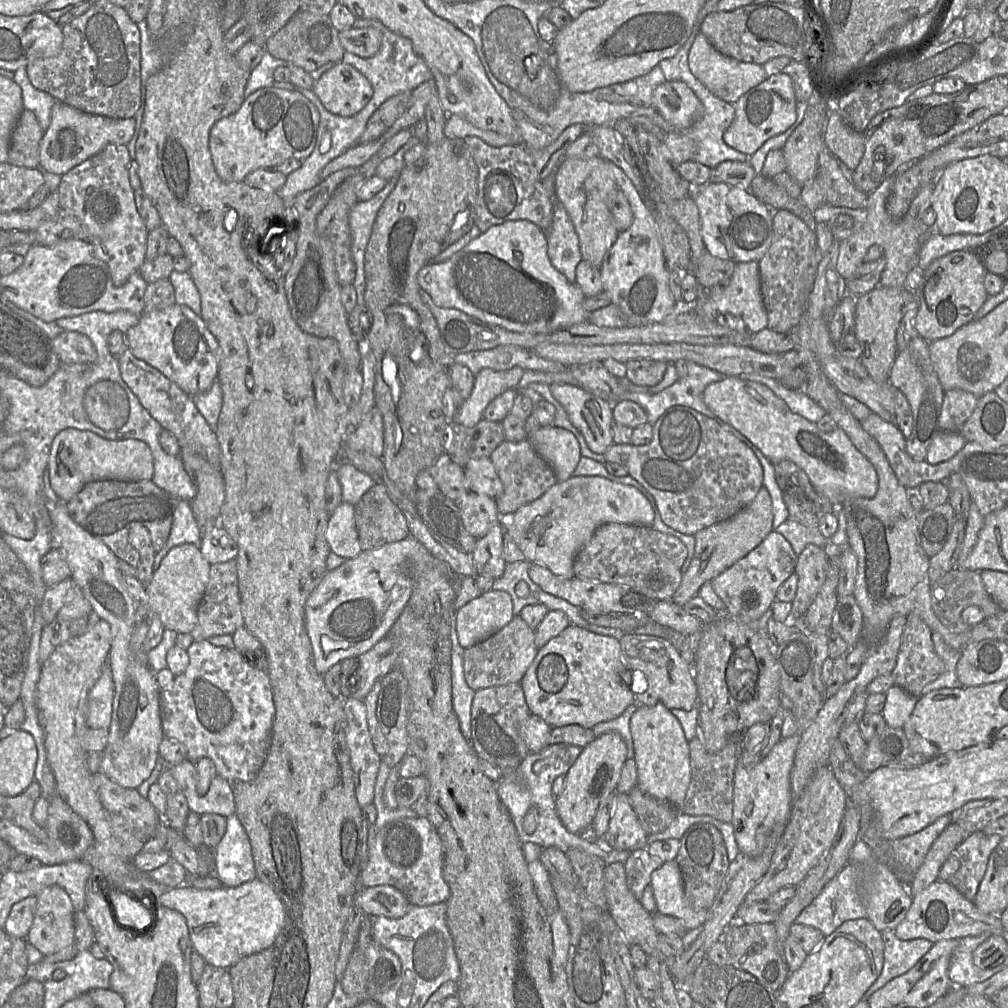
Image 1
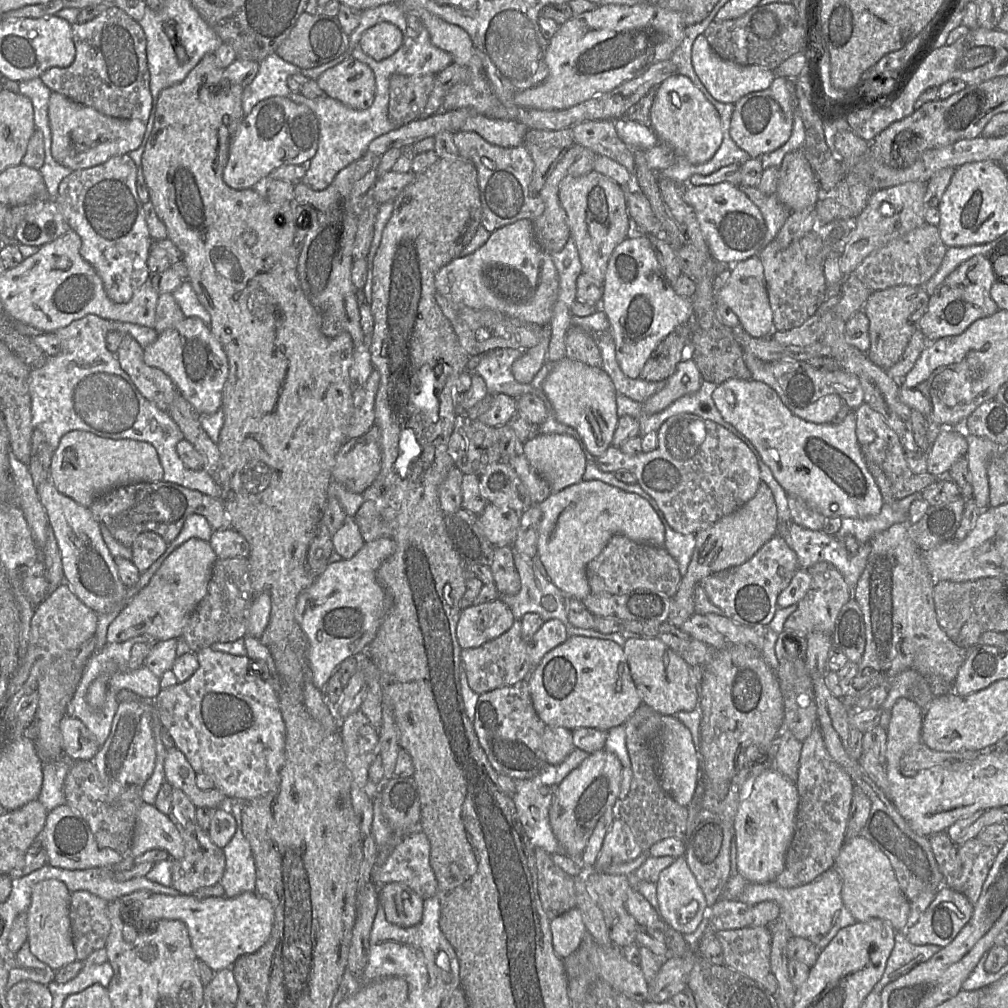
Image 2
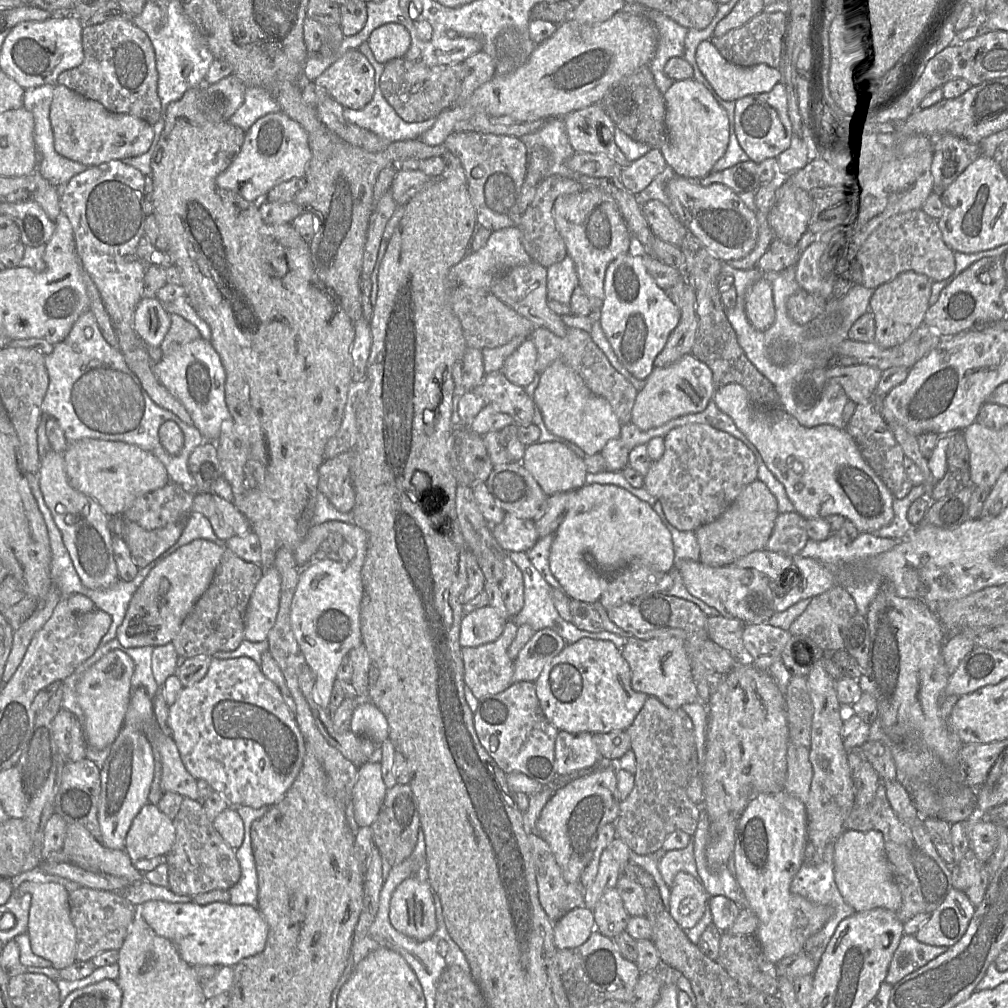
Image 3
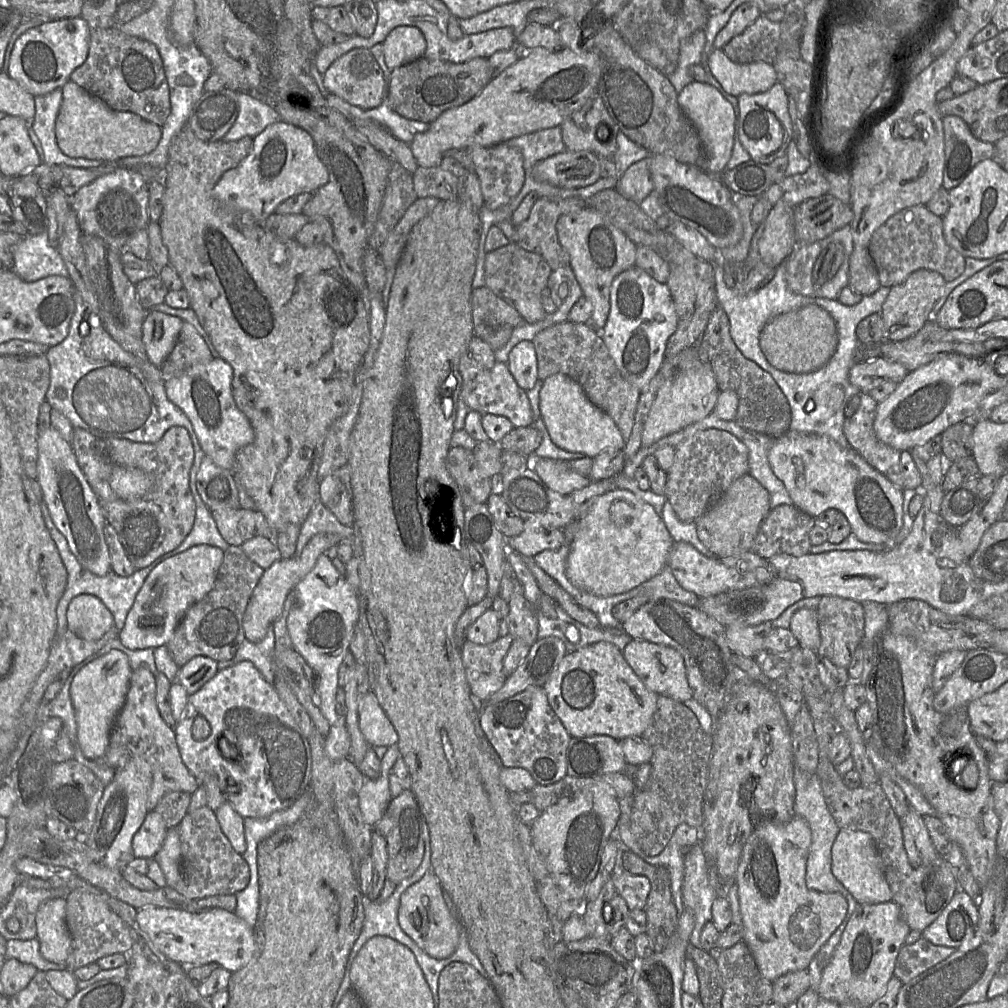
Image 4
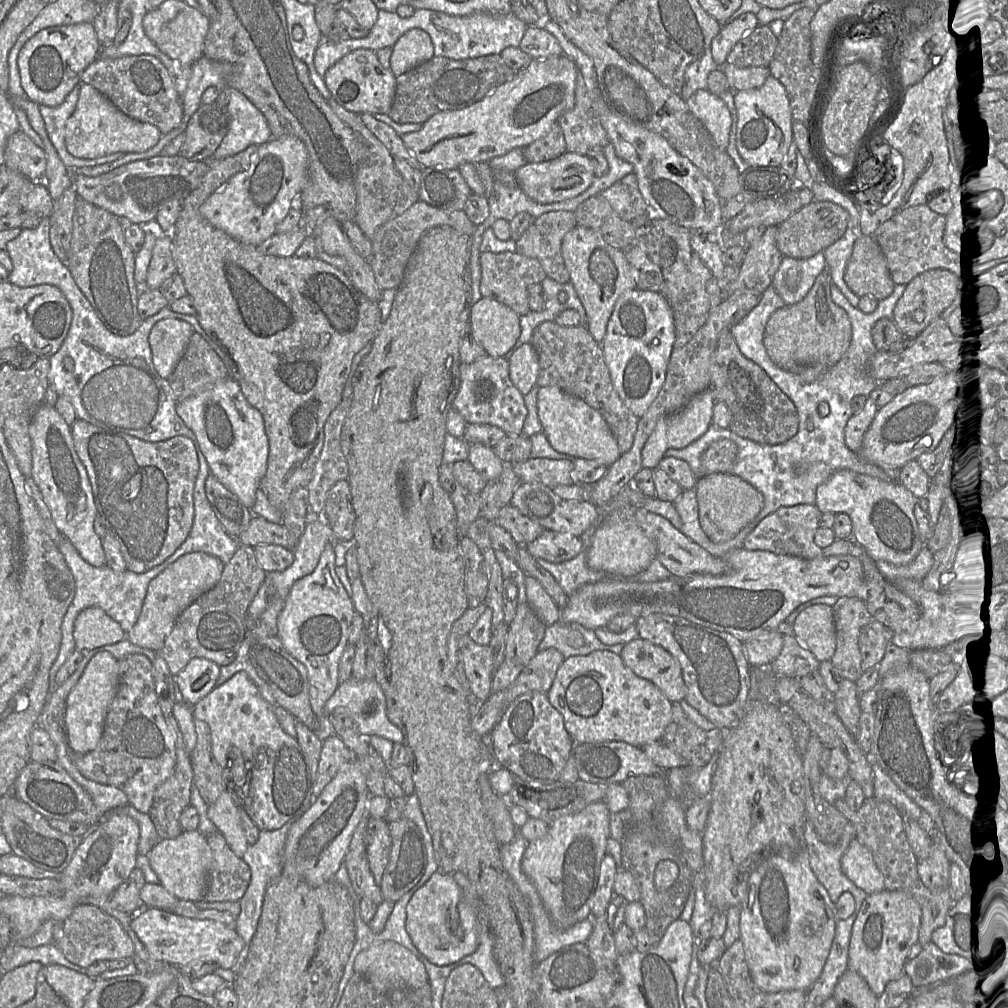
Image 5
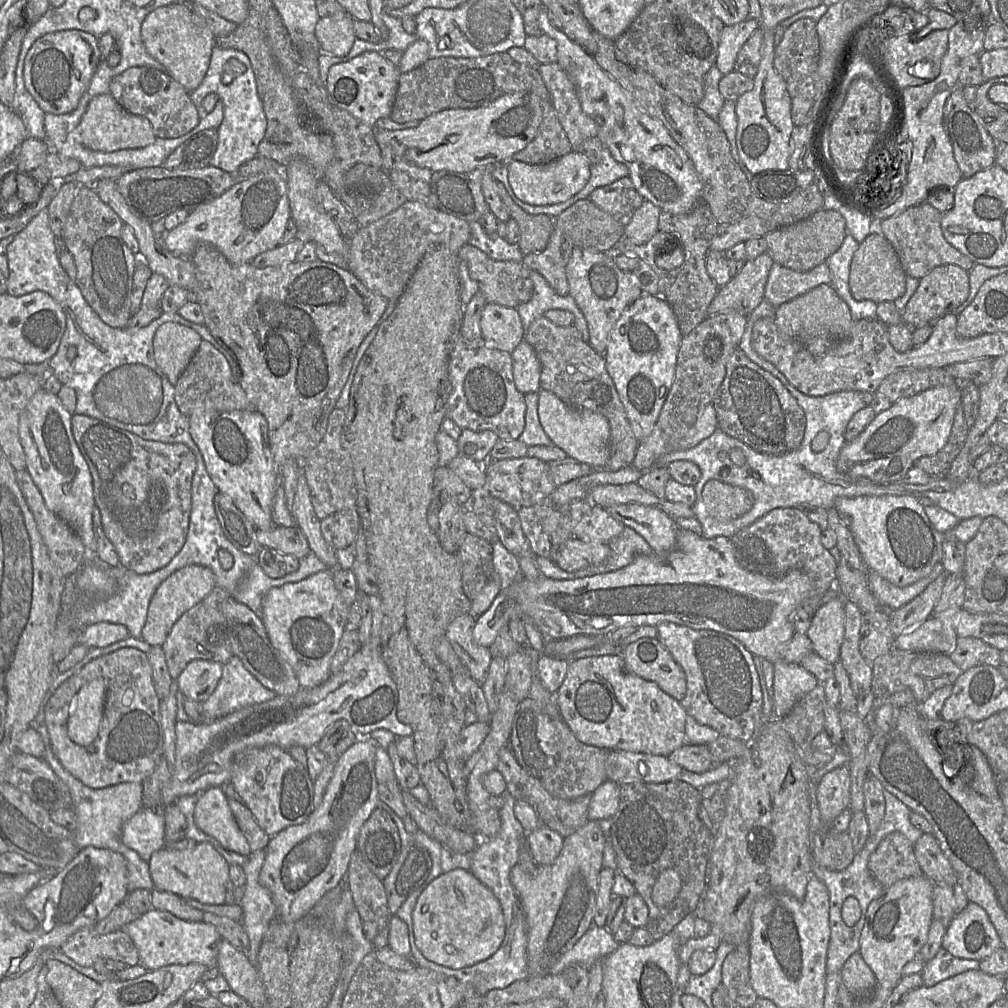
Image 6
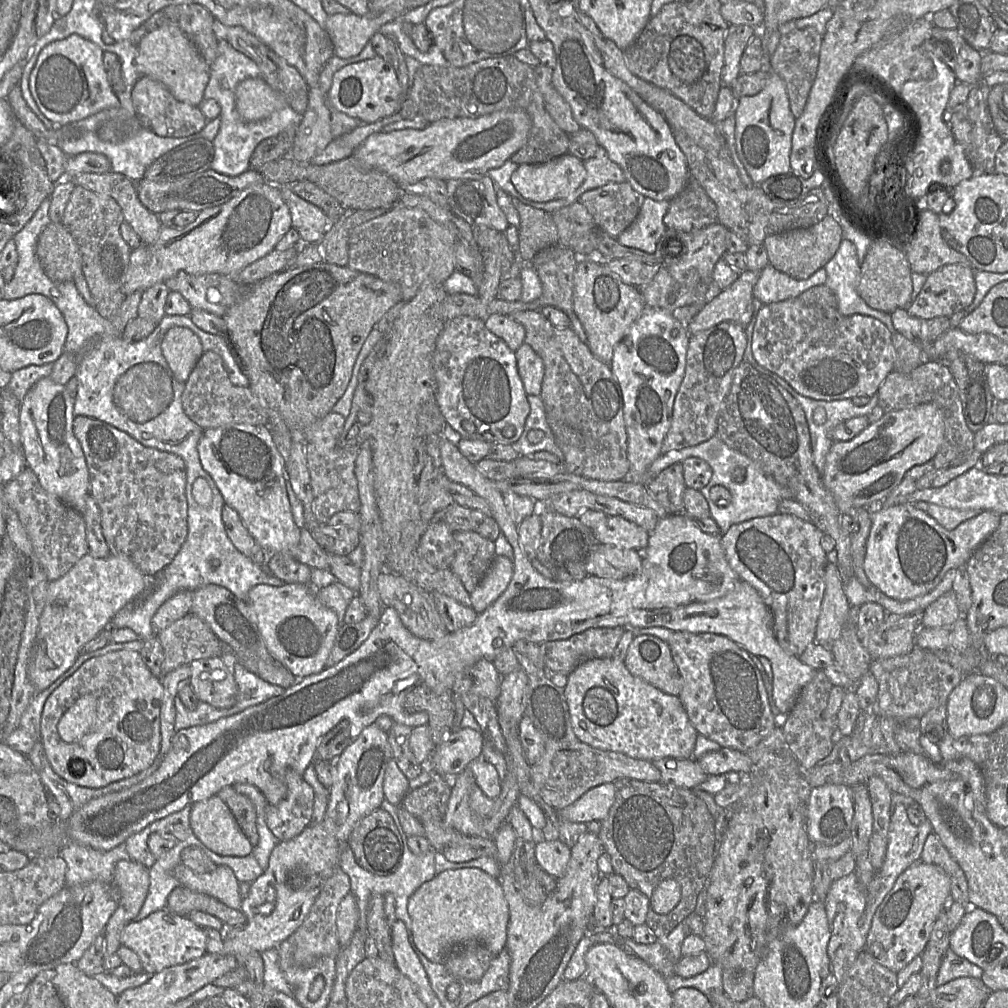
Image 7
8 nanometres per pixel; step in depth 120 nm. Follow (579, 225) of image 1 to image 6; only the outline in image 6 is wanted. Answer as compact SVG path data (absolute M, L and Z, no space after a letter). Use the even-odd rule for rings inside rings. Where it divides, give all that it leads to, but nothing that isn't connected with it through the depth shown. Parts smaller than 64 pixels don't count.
M574 247L566 266L566 275L569 283L569 295L575 300L587 322L590 335L589 344L597 353L604 356L610 334L622 313L639 297L649 294L643 294L639 283L633 275L617 267L614 261L614 255L609 252Z

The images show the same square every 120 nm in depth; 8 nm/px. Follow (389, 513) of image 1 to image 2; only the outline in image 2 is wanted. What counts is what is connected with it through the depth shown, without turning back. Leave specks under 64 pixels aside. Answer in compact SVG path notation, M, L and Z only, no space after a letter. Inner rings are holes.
M374 499L365 500L353 520L358 526L364 542L378 538L392 538L392 524L382 515L382 506Z

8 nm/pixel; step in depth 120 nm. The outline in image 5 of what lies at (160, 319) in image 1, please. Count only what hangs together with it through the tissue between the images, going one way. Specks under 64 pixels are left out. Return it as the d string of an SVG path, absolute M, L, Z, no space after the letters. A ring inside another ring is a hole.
M228 377L210 389L178 402L176 411L196 436L211 474L250 509L267 470L269 443L263 416L248 403L239 383Z

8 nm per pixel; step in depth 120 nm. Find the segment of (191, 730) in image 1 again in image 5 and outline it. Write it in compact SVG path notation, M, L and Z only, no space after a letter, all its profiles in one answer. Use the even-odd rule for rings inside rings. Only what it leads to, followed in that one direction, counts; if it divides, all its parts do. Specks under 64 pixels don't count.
M241 671L215 687L191 707L193 717L208 724L212 754L221 767L225 790L243 808L259 830L277 830L302 816L311 806L313 781L307 760L296 738L282 729L275 706L265 701L248 675Z

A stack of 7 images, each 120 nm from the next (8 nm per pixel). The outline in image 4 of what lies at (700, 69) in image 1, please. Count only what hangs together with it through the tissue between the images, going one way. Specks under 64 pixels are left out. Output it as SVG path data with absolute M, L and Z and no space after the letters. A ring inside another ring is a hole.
M714 49L709 54L707 63L724 91L735 97L765 92L777 82L777 74L772 64L735 63L722 49Z

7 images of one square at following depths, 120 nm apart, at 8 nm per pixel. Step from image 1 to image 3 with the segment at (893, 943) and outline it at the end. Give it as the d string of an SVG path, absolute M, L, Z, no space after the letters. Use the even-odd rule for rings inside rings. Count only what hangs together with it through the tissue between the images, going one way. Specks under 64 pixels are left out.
M903 935L893 953L884 982L890 985L896 984L905 976L946 952L948 948L921 943L914 935Z

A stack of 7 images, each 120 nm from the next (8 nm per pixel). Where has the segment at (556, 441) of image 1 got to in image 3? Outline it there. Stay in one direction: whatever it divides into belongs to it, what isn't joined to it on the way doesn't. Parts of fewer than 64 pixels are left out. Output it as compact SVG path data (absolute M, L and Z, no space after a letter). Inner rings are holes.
M561 442L527 446L521 464L547 496L577 490L586 484L584 459Z

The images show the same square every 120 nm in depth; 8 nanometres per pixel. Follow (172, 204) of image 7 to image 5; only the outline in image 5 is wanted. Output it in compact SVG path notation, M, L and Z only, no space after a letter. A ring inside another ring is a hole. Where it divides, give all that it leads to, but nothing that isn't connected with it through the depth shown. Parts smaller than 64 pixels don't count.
M160 155L122 165L99 176L90 177L73 171L71 171L71 175L72 185L79 198L116 215L124 222L125 226L126 223L143 224L155 220L159 209L165 203L171 200L183 201L193 190L195 190L200 185L207 171L208 161L192 161L181 155ZM109 188L116 189L117 197L113 198L109 196Z

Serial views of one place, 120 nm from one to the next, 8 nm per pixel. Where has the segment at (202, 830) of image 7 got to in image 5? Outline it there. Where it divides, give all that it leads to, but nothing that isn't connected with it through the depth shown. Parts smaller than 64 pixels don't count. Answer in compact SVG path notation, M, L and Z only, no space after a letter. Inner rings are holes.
M223 791L213 804L208 805L207 816L223 835L229 848L242 859L248 843L238 807L228 791Z

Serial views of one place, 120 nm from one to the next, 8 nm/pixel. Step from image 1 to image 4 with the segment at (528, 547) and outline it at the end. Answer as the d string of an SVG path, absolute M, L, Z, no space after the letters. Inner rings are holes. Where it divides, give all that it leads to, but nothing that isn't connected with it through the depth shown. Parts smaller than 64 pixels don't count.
M613 488L580 519L566 561L566 576L577 588L608 597L655 577L666 565L674 540L654 508L629 490Z

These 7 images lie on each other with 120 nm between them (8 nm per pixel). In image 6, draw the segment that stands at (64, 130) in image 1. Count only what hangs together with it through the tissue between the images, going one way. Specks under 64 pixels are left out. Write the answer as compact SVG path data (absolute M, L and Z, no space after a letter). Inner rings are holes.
M101 94L89 101L75 129L75 139L89 150L113 152L146 147L155 141L156 136L148 119L127 112L110 94Z

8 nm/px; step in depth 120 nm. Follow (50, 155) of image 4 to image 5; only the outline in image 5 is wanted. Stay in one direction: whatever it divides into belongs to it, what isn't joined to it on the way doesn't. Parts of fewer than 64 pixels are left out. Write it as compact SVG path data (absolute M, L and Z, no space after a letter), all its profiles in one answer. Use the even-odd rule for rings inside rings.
M78 83L67 95L62 104L56 107L39 105L40 114L44 120L48 136L55 147L60 159L70 170L78 168L92 167L105 163L111 163L121 158L124 153L116 152L94 159L83 159L72 156L65 145L65 126L74 110L74 95L80 90Z

